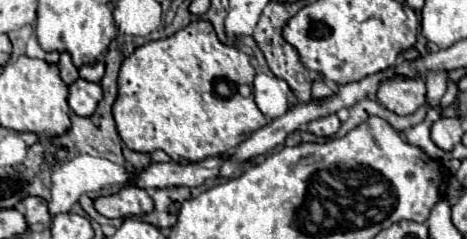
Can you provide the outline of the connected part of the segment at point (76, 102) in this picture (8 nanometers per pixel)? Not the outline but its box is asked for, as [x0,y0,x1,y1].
[69,79,103,117]

